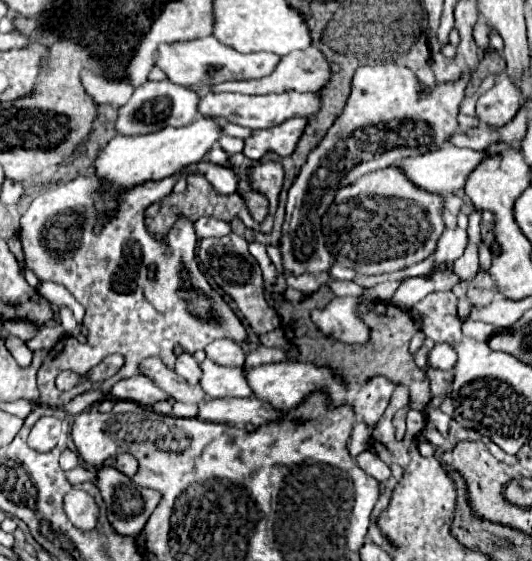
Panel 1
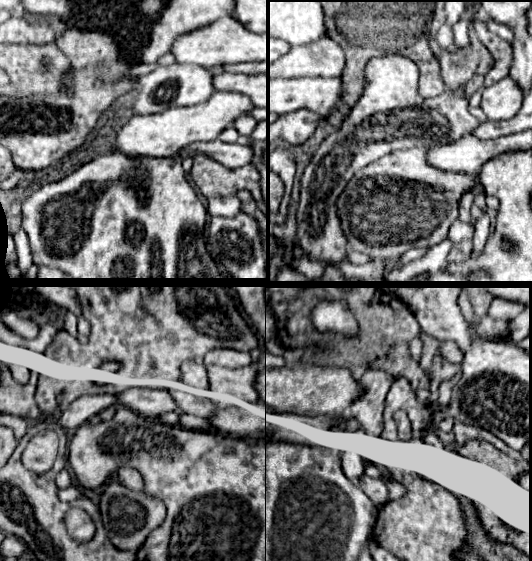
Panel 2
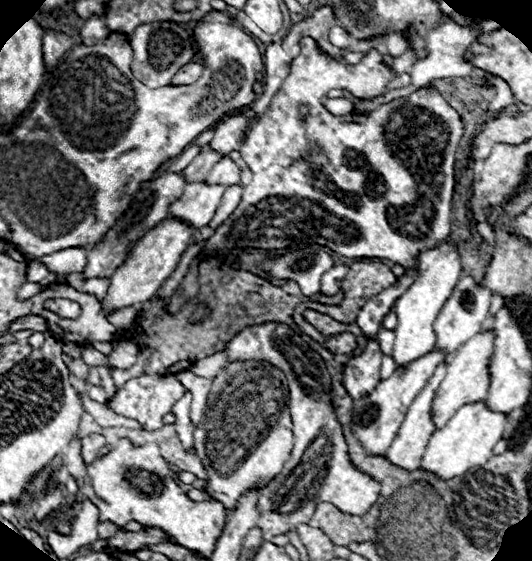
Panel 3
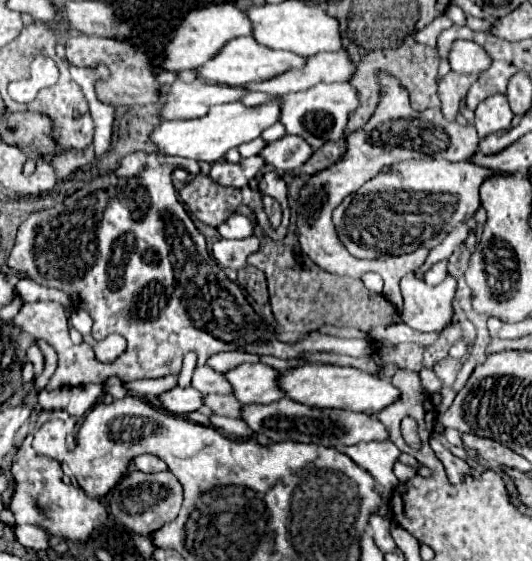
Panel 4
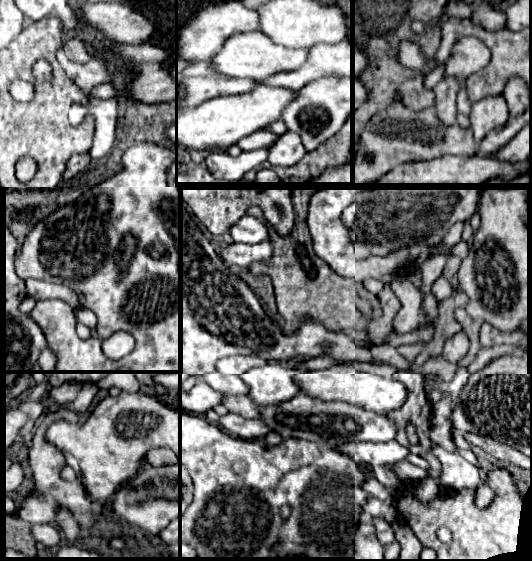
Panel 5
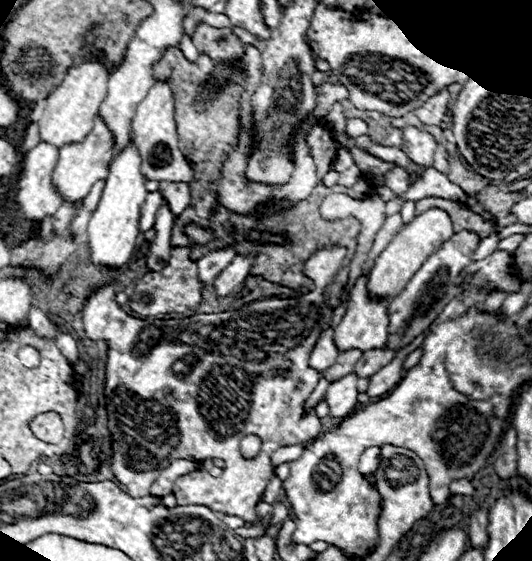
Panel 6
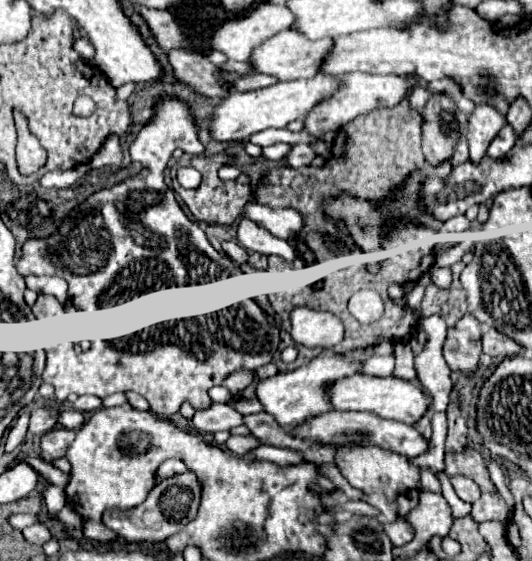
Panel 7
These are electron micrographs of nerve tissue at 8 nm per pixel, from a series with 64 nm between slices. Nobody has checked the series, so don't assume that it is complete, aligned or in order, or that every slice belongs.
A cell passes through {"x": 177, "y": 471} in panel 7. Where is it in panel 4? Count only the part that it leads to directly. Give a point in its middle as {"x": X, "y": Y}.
{"x": 148, "y": 464}

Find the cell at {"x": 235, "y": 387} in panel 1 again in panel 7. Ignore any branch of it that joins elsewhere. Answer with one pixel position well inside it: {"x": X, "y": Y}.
{"x": 292, "y": 397}

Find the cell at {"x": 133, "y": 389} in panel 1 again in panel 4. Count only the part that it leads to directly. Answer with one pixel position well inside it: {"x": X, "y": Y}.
{"x": 181, "y": 401}

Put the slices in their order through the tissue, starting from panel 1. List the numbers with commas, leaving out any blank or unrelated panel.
1, 2, 3, 4, 5, 6, 7

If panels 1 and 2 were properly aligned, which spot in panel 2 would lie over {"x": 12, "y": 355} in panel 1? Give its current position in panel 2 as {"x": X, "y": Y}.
{"x": 8, "y": 368}

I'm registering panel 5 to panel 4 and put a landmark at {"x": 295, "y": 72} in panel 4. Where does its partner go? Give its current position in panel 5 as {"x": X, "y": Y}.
{"x": 290, "y": 66}

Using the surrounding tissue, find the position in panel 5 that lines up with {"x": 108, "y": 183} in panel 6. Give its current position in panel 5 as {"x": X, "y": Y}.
{"x": 265, "y": 89}

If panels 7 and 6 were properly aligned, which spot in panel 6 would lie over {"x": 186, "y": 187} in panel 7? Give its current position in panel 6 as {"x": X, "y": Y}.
{"x": 153, "y": 306}

